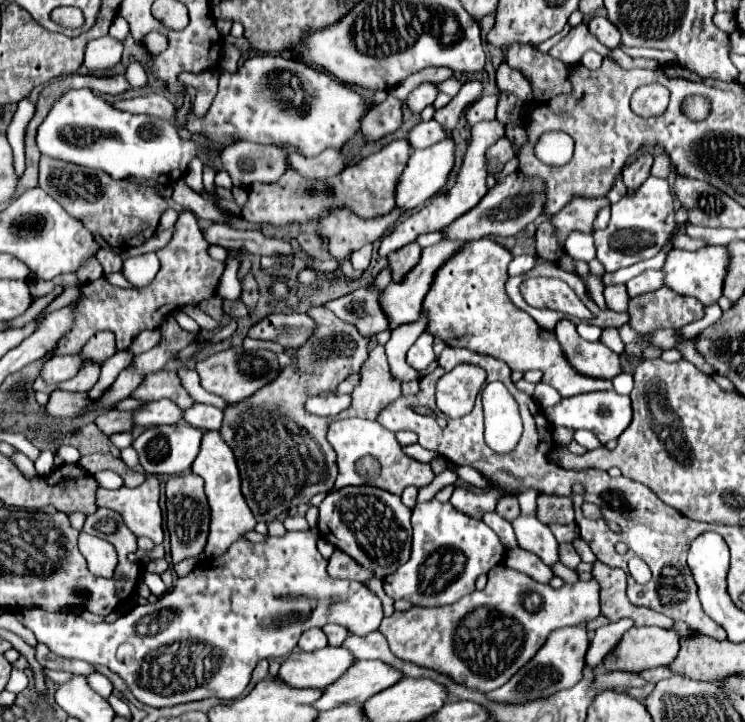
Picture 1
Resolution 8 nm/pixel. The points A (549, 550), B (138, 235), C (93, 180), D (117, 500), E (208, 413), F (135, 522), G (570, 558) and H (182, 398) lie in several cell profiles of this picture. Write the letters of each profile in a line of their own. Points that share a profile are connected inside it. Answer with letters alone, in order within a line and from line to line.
A
B C
D F
E
G
H

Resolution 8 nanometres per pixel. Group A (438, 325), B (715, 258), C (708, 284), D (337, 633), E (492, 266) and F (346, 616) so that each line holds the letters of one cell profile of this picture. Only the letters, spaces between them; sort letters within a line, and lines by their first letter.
A E
B C
D
F

